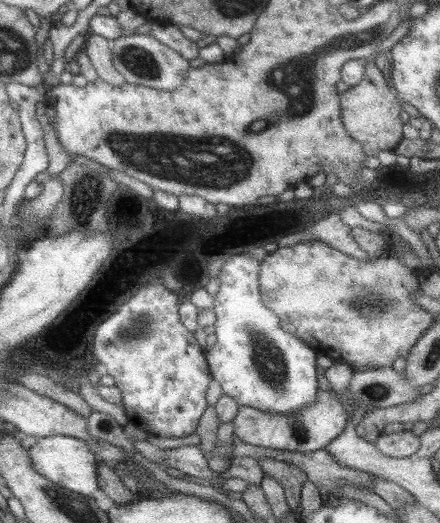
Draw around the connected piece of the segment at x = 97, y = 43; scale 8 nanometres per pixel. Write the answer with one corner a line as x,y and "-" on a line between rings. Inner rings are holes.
93,33
88,36
87,42
85,42
85,52
101,80
105,80
113,87
123,86
126,81
113,66
111,46
112,42
109,39

